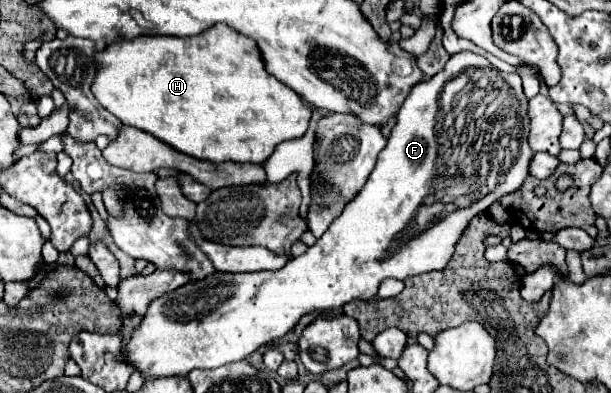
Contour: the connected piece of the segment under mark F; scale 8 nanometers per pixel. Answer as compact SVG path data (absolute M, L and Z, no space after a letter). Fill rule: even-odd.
M471 51L451 55L443 71L433 75L433 79L423 79L417 87L413 87L413 91L409 91L401 111L397 113L397 125L393 127L385 149L377 157L377 165L365 187L357 193L357 199L351 199L345 205L343 213L329 225L313 247L309 247L303 255L289 259L279 271L215 271L209 279L199 279L197 283L189 281L177 291L155 299L127 345L129 357L123 359L141 369L147 377L185 377L195 367L215 369L241 361L261 345L283 337L313 309L333 309L343 307L353 299L371 299L377 295L379 283L387 277L405 279L433 269L443 269L469 221L479 211L489 209L503 195L517 191L529 175L527 167L533 151L529 151L527 135L527 97L521 89L521 77L517 73L503 73L495 69L485 57ZM461 75L467 77L467 83L457 87L449 99L443 99L445 85ZM423 203L433 205L431 219L417 219Z

